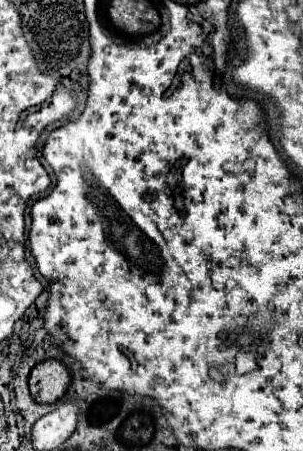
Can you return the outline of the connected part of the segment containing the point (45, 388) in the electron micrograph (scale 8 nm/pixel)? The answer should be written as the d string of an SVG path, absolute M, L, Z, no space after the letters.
M44 360L36 364L28 380L30 394L38 404L58 402L66 394L68 384L70 384L70 372L58 360Z

